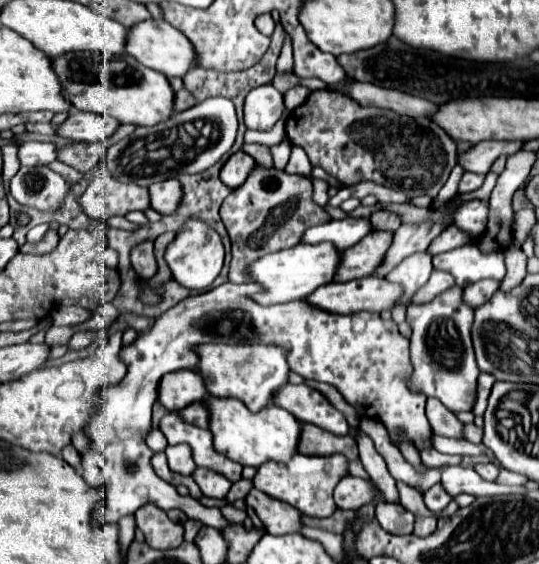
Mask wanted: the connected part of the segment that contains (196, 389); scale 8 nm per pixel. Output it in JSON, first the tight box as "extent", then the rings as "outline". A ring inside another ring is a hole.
{"extent":[159,370,207,412],"outline":[[[177,370],[169,372],[159,382],[159,402],[169,412],[179,412],[193,402],[207,398],[207,388],[203,374],[199,370]]]}

